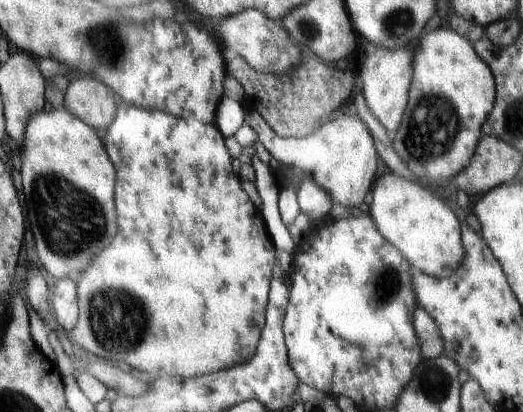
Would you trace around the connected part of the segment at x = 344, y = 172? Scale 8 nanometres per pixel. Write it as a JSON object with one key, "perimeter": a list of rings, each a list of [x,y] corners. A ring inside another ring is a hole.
{"perimeter":[[[254,107],[245,110],[244,119],[255,132],[257,138],[267,152],[279,162],[290,165],[292,168],[299,166],[306,177],[313,179],[329,194],[332,203],[343,208],[361,208],[363,198],[373,186],[375,172],[377,172],[377,151],[374,147],[374,138],[367,127],[356,118],[345,116],[335,120],[325,120],[313,134],[304,137],[280,137],[274,129]]]}

